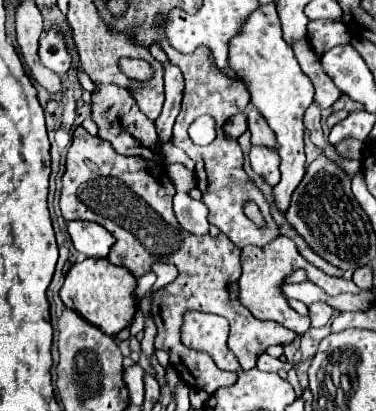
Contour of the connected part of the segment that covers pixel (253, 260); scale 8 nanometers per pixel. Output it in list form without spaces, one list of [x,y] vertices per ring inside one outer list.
[[[276,237],[272,243],[264,245],[264,247],[244,247],[242,249],[242,277],[240,277],[240,301],[244,307],[248,307],[248,311],[252,311],[252,315],[256,319],[262,321],[276,321],[280,325],[284,325],[286,329],[302,335],[306,333],[311,326],[310,318],[304,318],[298,315],[290,305],[286,295],[282,293],[282,285],[284,285],[284,277],[288,277],[288,273],[294,273],[296,269],[304,269],[308,273],[308,281],[322,287],[328,295],[340,295],[340,293],[360,293],[360,289],[346,279],[338,279],[338,277],[330,277],[326,273],[322,273],[320,269],[316,269],[314,265],[310,265],[296,249],[294,241],[286,239],[286,237]]]

